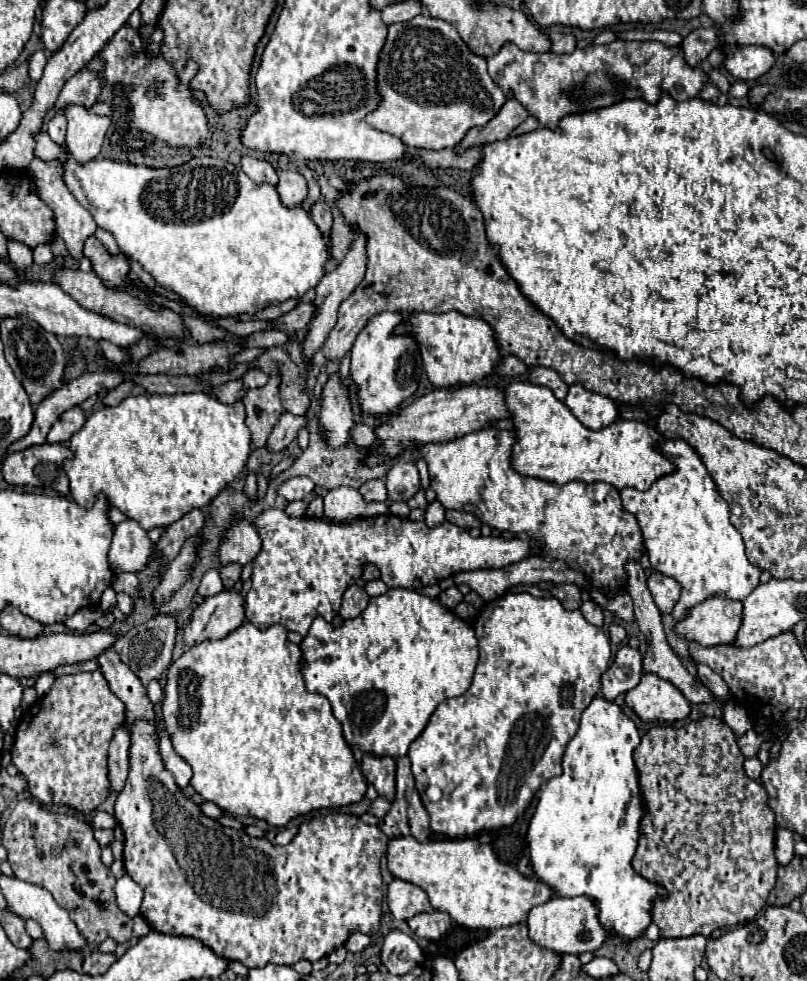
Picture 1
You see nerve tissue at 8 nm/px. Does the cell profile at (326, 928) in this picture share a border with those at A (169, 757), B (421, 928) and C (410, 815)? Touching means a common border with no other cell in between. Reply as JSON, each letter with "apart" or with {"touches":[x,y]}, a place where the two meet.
{"A":{"touches":[162,757]},"B":"apart","C":{"touches":[382,831]}}

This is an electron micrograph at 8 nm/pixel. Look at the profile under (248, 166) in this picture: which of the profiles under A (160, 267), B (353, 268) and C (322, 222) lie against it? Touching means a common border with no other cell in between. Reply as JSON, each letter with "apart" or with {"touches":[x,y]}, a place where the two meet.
{"A":{"touches":[254,181]},"B":"apart","C":"apart"}

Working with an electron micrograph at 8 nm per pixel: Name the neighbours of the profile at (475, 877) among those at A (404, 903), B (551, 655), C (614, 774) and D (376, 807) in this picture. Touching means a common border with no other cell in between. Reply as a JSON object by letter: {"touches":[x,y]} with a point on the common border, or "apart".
{"A":{"touches":[419,887]},"B":{"touches":[461,838]},"C":{"touches":[545,883]},"D":"apart"}

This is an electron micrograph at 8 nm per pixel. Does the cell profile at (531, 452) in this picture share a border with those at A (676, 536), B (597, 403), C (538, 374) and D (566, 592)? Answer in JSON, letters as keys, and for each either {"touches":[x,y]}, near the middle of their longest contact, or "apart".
{"A":{"touches":[658,477]},"B":{"touches":[583,423]},"C":{"touches":[548,388]},"D":"apart"}

